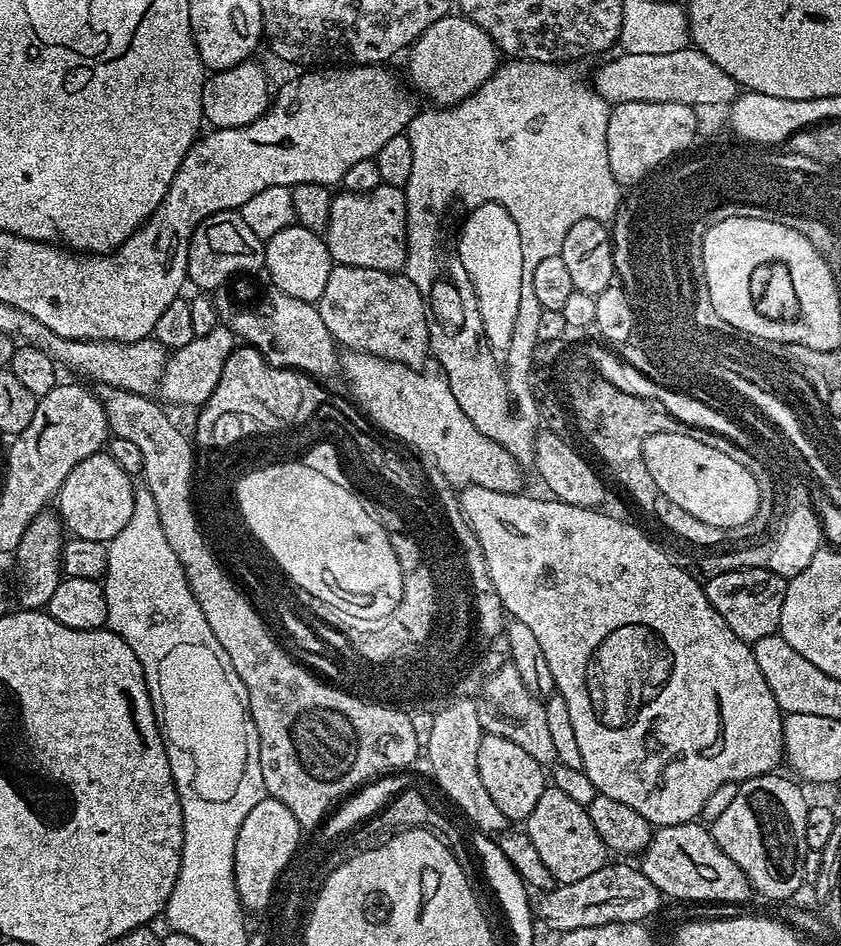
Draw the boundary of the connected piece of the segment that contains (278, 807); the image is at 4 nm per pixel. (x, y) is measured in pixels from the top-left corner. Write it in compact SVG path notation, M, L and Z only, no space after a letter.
M266 798L246 814L246 822L242 822L242 830L238 830L234 846L234 882L238 898L249 913L263 913L272 904L278 888L276 879L291 862L300 844L300 835L302 829L298 818L294 818L294 814L290 814L290 810L277 800Z

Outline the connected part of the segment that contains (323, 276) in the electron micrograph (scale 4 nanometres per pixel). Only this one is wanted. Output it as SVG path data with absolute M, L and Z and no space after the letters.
M292 223L266 240L263 271L272 279L271 287L282 294L290 294L290 298L316 304L322 298L322 290L326 290L332 267L332 255L323 235L306 230L301 224Z

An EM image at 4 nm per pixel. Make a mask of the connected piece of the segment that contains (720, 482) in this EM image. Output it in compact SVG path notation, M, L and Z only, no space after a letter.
M689 433L650 434L644 440L644 457L661 497L694 514L698 522L734 530L756 516L760 496L751 471Z

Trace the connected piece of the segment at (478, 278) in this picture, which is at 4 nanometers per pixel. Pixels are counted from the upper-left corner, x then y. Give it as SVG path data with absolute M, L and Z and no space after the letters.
M486 203L465 215L458 240L458 258L470 280L479 310L480 322L485 327L488 347L497 354L509 353L516 329L520 293L526 283L522 278L522 242L513 216L500 203Z

